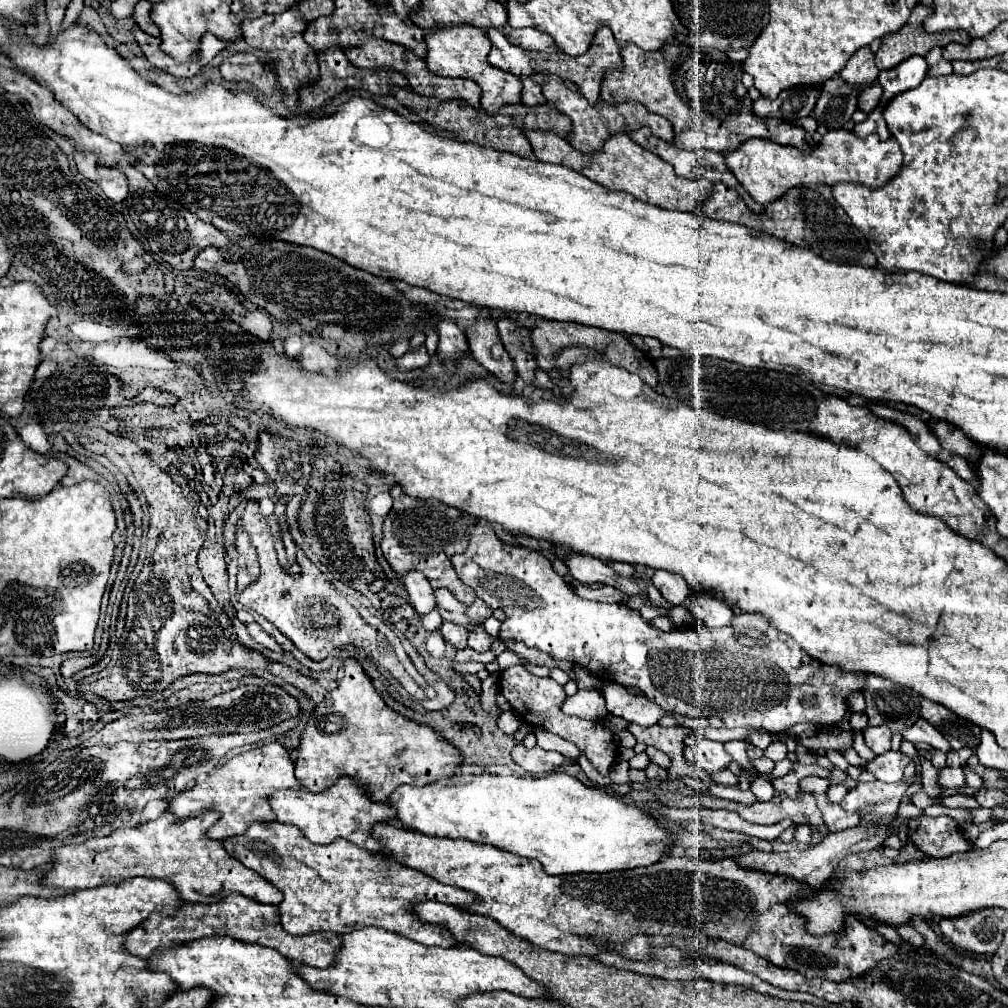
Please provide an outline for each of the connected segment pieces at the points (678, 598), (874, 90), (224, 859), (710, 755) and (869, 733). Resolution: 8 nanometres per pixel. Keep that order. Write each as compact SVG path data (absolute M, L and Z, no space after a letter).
M655 570L651 576L651 582L657 586L657 590L661 592L661 596L669 602L669 604L683 604L687 600L687 596L691 593L687 582L683 576L667 572L667 570Z
M879 82L871 84L867 90L863 90L863 92L859 94L859 110L871 112L871 110L879 104L881 96L883 96L883 88L879 86Z
M163 812L157 820L145 822L137 828L119 828L109 836L91 838L83 844L63 846L53 854L53 870L43 878L43 884L85 890L103 884L117 884L137 876L171 880L185 902L219 902L231 892L239 892L261 904L281 904L283 892L265 882L263 876L249 870L237 858L229 856L221 840L211 840L207 830L219 820L219 812L205 812L193 818L177 818Z
M701 738L695 746L695 764L703 768L707 774L715 774L725 770L733 762L731 754L725 752L721 742L711 742Z
M867 726L863 730L863 738L875 754L885 754L891 750L891 730L887 726Z

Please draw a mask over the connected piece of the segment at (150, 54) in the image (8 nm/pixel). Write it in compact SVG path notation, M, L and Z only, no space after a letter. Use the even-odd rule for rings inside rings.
M133 26L133 36L135 36L137 44L141 46L143 54L145 54L155 66L167 70L167 68L165 68L165 60L167 60L167 56L159 50L159 38L153 38L153 36L145 34L139 26Z

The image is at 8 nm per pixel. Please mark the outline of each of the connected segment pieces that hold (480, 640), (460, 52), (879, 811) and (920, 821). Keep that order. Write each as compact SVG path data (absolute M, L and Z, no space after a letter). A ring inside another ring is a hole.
M483 628L469 634L469 648L473 648L475 652L487 652L491 648L491 642L493 638Z
M449 26L439 28L437 32L429 32L425 36L427 42L427 68L437 76L449 76L449 78L469 78L477 82L483 90L481 108L487 110L487 114L497 114L501 106L507 104L519 104L521 102L521 90L523 84L513 74L507 74L505 70L499 70L487 62L487 56L491 52L491 40L487 34L473 26Z
M913 778L911 782L895 782L895 784L883 784L883 782L861 784L861 788L853 788L845 796L845 810L861 812L863 816L875 814L877 818L893 818L905 790L915 780L917 778Z
M917 816L915 832L907 832L907 840L931 858L943 858L955 852L967 852L973 848L969 840L965 840L957 822L949 816Z

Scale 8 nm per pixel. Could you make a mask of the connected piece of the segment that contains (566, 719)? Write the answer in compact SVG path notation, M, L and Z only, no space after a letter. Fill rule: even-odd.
M513 666L509 670L503 670L499 674L499 684L501 684L501 694L507 698L507 702L511 704L511 708L521 716L521 720L525 720L531 726L543 728L551 734L557 734L569 742L573 742L585 756L587 760L593 764L593 768L607 776L609 768L615 762L617 756L617 746L613 740L613 734L609 730L605 730L605 726L601 722L595 720L583 720L583 718L575 718L575 716L567 716L561 712L561 704L567 698L563 692L563 686L557 684L551 678L539 678L529 674L523 666Z

